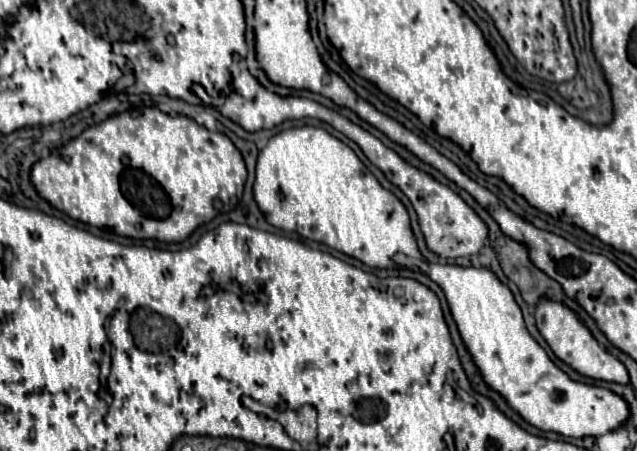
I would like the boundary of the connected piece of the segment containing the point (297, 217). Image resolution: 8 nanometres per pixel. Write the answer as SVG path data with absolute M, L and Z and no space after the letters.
M296 127L274 135L258 153L254 199L270 225L298 231L368 267L396 267L392 257L398 251L422 259L406 207L378 179L366 179L366 173L356 153L340 139L318 127Z

